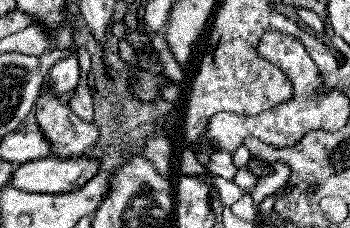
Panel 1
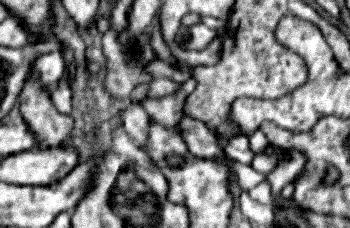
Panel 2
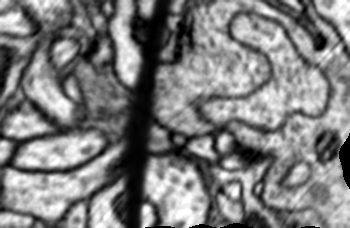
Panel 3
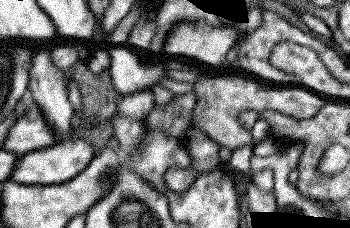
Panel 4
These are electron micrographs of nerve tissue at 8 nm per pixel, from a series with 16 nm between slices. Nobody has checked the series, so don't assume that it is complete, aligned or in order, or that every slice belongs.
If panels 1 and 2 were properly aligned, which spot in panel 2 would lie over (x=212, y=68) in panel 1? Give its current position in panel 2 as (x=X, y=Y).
(x=234, y=52)

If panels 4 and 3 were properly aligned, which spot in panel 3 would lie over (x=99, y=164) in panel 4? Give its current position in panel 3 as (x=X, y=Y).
(x=115, y=152)

